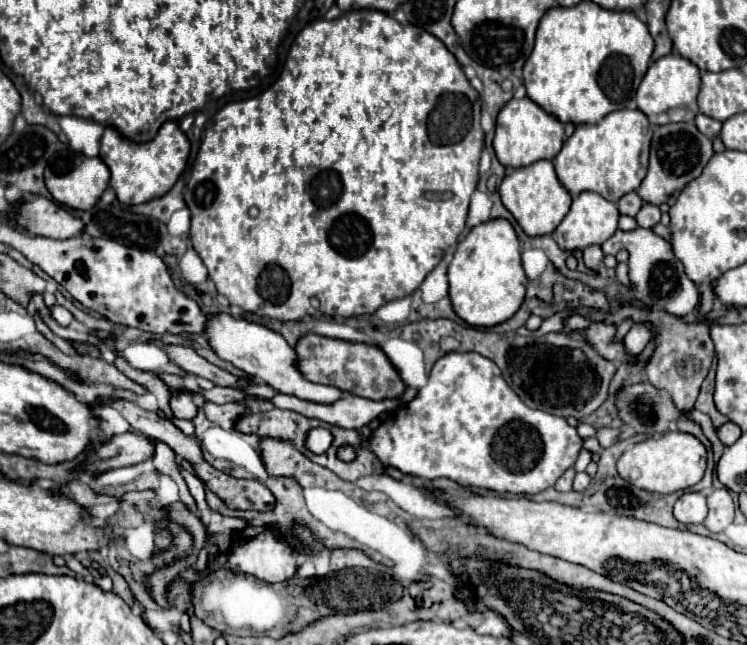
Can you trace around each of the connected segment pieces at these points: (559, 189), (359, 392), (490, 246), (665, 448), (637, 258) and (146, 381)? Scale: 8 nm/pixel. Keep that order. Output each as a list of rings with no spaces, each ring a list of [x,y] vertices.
[[[537,161],[527,167],[509,169],[499,185],[499,195],[503,205],[513,213],[515,221],[523,227],[527,235],[549,235],[553,229],[561,223],[561,217],[569,211],[571,195],[561,185],[561,181],[555,175],[553,161]]]
[[[307,333],[299,337],[295,345],[297,353],[297,369],[305,379],[313,383],[323,383],[323,385],[333,385],[341,391],[353,393],[357,397],[381,401],[381,399],[397,399],[405,391],[403,381],[399,379],[399,373],[395,367],[389,363],[385,353],[369,343],[353,343],[353,341],[343,341],[343,339],[331,339],[323,337],[317,333]]]
[[[489,219],[473,227],[457,245],[449,263],[449,297],[455,313],[471,327],[493,327],[513,317],[523,303],[525,287],[519,239],[507,219]]]
[[[667,431],[659,439],[649,437],[633,445],[629,451],[625,451],[617,463],[617,471],[625,481],[655,493],[673,493],[699,483],[703,479],[705,467],[707,467],[705,445],[691,433],[683,431]]]
[[[633,229],[629,233],[617,231],[609,241],[601,245],[603,253],[617,253],[619,249],[629,251],[629,277],[635,285],[635,289],[643,295],[641,301],[649,307],[657,307],[663,311],[669,311],[671,315],[687,315],[697,305],[697,287],[683,271],[681,261],[673,255],[671,245],[657,237],[651,229]]]
[[[115,357],[115,363],[113,363],[121,373],[125,373],[129,379],[133,379],[135,383],[141,383],[143,387],[147,387],[155,397],[157,397],[157,401],[159,401],[159,409],[163,409],[165,411],[165,415],[167,415],[167,409],[169,409],[169,397],[173,395],[171,391],[169,391],[169,387],[157,377],[157,375],[153,375],[153,373],[139,373],[139,371],[133,371],[127,363],[125,363],[125,359],[123,357]]]

